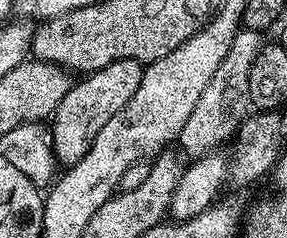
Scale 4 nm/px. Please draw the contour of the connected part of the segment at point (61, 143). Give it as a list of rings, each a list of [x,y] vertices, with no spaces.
[[[123,59],[114,61],[102,69],[91,72],[81,83],[73,82],[69,91],[62,97],[60,104],[50,118],[52,124],[52,140],[50,146],[52,153],[56,157],[57,164],[65,168],[74,166],[94,145],[94,137],[98,137],[98,129],[114,117],[134,97],[134,92],[138,90],[138,85],[142,82],[144,67],[133,59]]]

